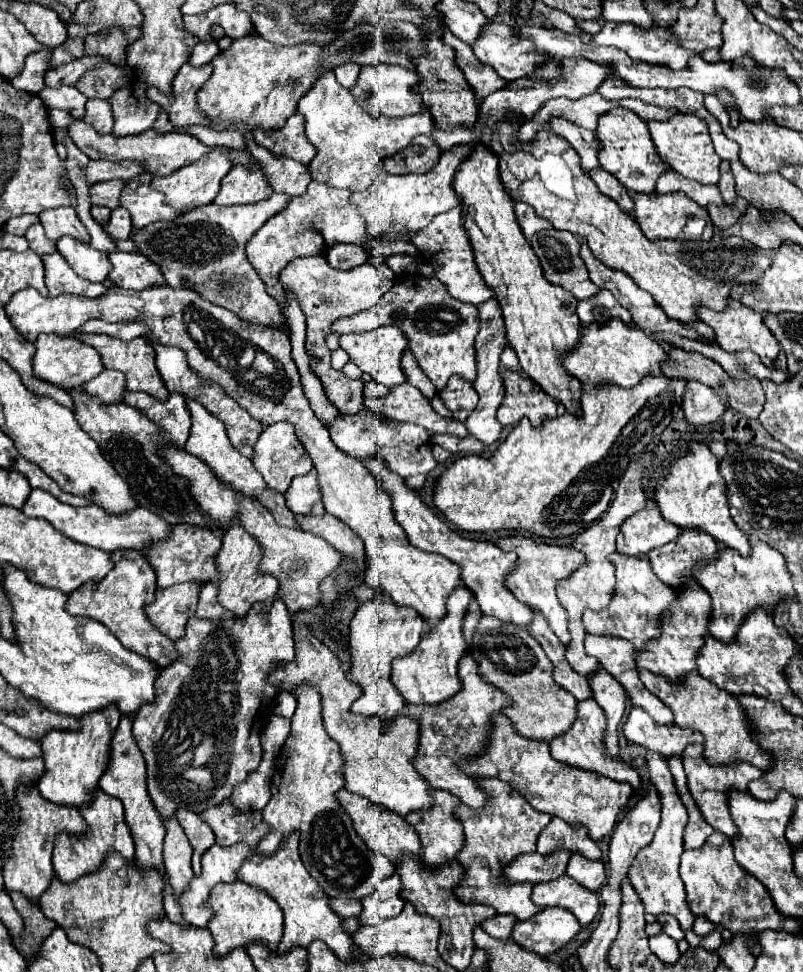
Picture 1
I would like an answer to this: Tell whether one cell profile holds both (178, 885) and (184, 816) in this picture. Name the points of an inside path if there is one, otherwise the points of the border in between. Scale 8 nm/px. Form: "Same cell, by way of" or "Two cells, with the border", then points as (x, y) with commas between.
Two cells, with the border (176, 818), (186, 832), (187, 838), (193, 847), (192, 867), (196, 875)

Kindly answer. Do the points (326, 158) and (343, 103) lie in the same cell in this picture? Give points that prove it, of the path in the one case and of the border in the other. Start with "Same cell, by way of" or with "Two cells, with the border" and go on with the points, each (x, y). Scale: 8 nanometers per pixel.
Same cell, by way of (326, 147), (323, 127)

